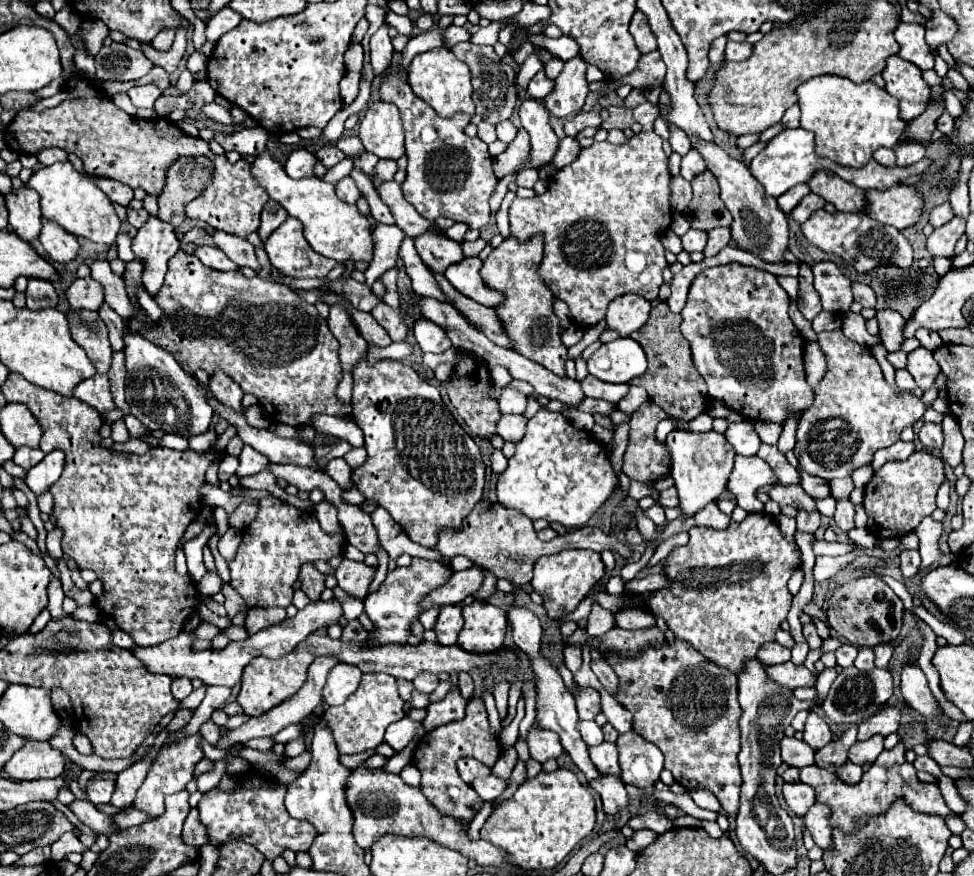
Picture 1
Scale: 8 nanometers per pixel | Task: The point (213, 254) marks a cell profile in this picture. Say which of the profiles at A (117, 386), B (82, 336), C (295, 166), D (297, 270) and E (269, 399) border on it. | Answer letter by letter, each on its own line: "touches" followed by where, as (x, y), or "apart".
A: apart
B: apart
C: apart
D: apart
E: touches (211, 267)

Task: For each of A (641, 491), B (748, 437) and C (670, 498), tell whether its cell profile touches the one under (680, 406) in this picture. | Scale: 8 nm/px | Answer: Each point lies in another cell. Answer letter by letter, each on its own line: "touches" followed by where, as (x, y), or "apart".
A: apart
B: apart
C: apart

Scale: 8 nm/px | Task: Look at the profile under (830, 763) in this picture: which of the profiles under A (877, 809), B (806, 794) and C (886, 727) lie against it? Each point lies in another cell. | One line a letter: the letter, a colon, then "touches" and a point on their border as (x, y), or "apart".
A: touches (824, 768)
B: apart
C: touches (856, 732)

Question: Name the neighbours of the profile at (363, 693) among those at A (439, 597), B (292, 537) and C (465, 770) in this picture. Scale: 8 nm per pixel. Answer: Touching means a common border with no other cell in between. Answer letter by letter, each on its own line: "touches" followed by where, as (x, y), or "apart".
A: apart
B: apart
C: apart

